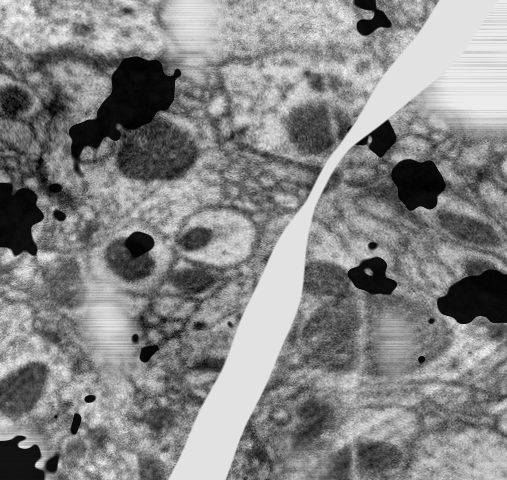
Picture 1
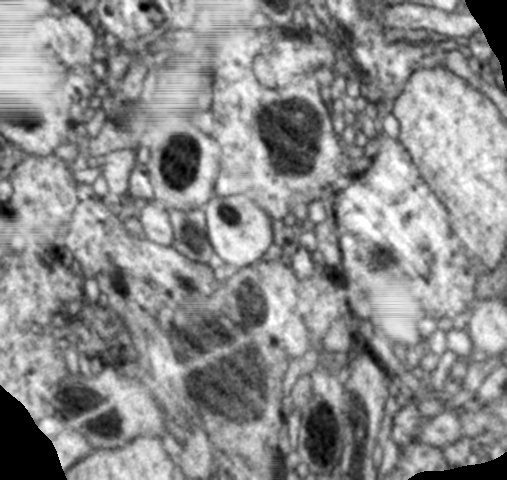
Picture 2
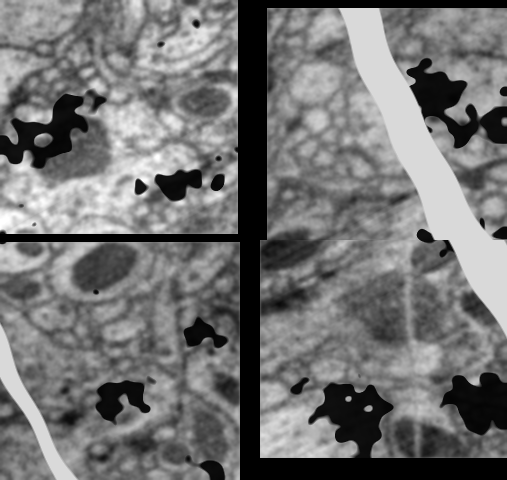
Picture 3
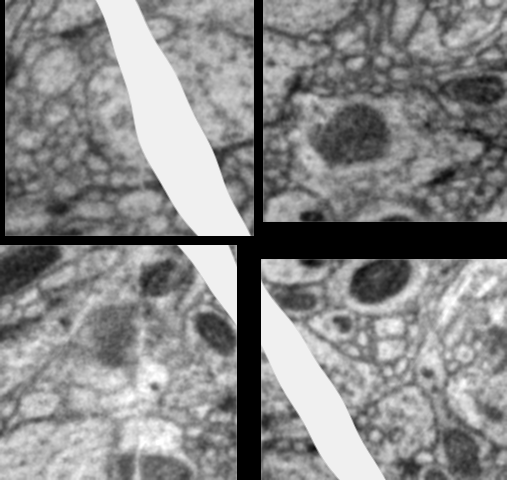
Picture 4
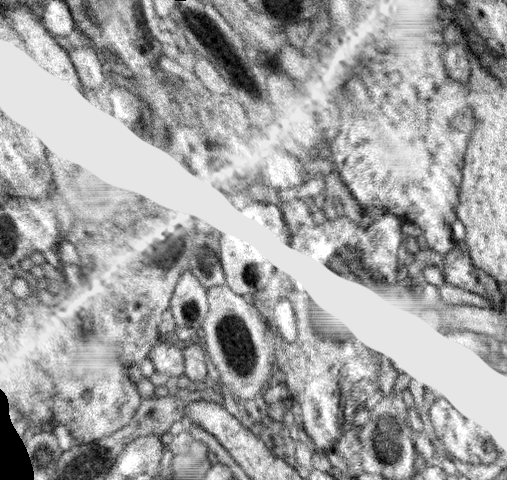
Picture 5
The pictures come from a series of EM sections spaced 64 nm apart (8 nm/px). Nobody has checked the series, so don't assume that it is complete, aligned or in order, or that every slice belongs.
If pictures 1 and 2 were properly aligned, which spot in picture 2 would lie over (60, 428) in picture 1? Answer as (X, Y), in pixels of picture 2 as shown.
(0, 166)

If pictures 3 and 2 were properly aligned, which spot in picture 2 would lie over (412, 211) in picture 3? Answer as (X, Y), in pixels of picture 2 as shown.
(332, 300)

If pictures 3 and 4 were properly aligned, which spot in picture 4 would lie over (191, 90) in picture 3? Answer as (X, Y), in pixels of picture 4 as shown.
(471, 76)

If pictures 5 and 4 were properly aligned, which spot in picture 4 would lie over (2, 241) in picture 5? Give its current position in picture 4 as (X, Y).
(173, 474)

